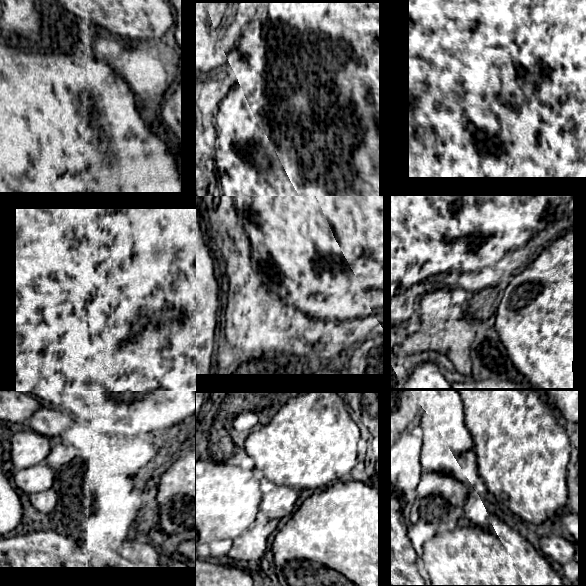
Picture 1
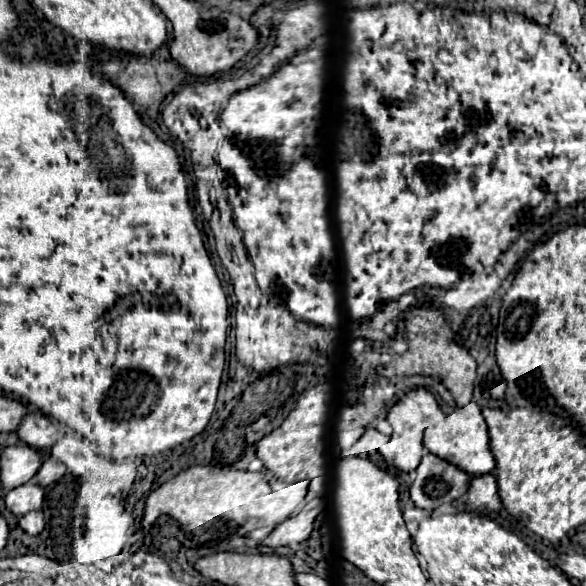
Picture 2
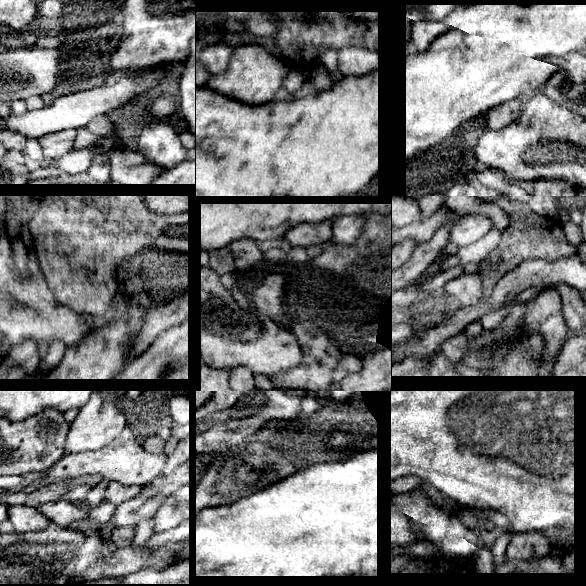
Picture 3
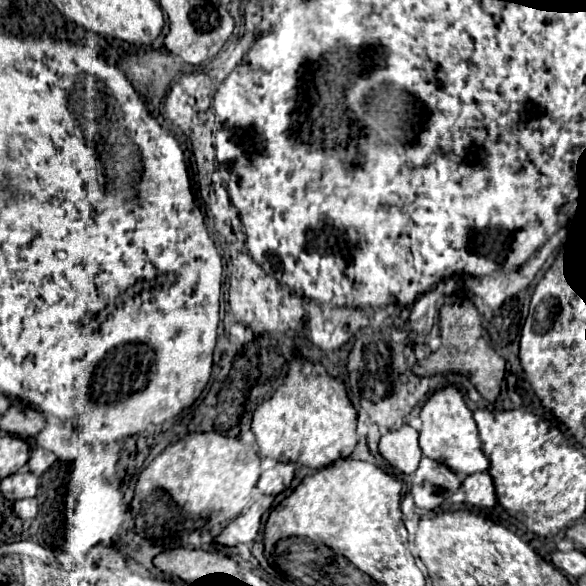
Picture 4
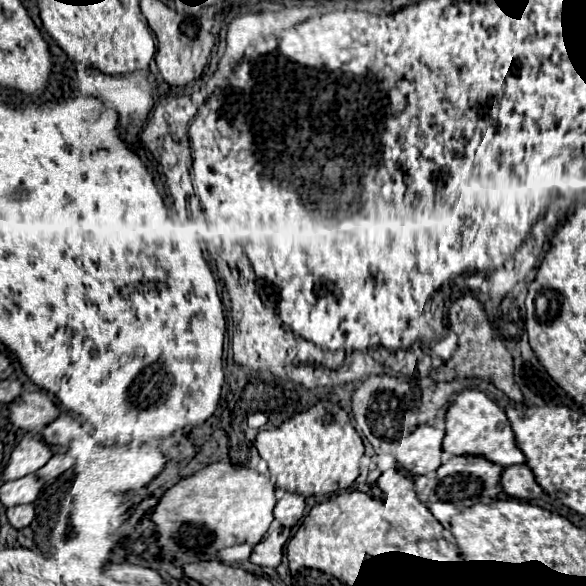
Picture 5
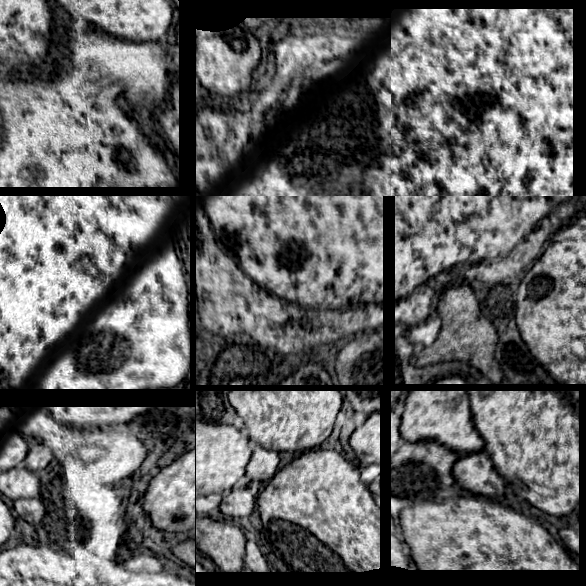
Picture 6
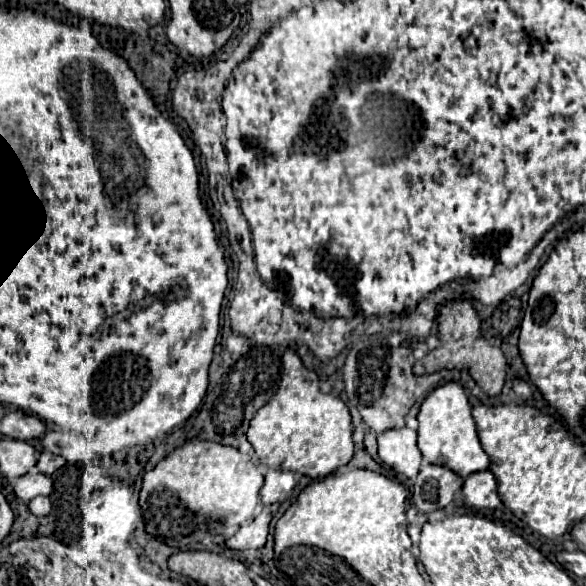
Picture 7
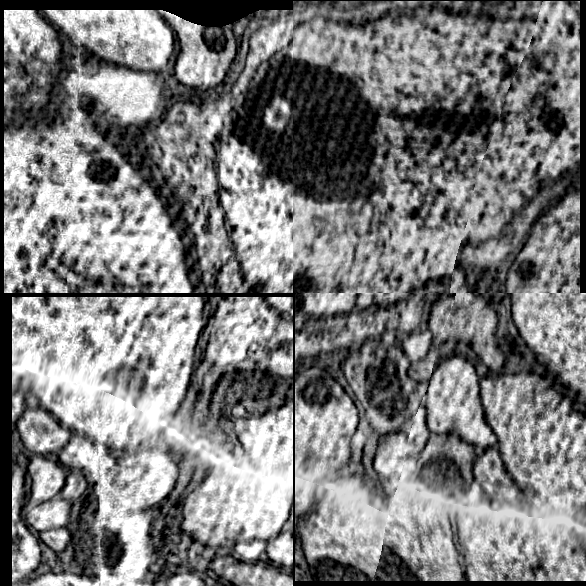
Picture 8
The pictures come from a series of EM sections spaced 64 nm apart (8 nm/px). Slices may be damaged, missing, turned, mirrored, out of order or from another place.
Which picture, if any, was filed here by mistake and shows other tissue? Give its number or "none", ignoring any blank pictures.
3

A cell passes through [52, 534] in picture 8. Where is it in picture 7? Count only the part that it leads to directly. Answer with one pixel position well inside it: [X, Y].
[39, 506]

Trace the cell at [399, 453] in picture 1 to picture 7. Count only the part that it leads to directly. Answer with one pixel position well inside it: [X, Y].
[399, 449]

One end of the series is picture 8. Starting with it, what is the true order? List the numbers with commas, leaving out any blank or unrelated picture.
8, 6, 5, 1, 2, 4, 7

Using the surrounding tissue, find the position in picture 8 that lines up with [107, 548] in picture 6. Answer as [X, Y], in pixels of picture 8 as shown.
[136, 569]

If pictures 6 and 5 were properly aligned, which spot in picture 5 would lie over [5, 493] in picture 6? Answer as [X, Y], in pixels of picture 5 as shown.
[5, 499]

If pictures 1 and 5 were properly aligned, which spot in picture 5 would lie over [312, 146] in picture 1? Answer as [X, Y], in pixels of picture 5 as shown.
[319, 175]

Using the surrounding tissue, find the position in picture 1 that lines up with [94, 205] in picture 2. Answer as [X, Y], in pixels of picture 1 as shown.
[122, 232]

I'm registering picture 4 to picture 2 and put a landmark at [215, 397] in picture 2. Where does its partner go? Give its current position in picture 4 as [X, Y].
[210, 355]

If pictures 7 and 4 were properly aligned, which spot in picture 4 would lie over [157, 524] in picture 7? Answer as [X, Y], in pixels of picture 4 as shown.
[143, 525]

